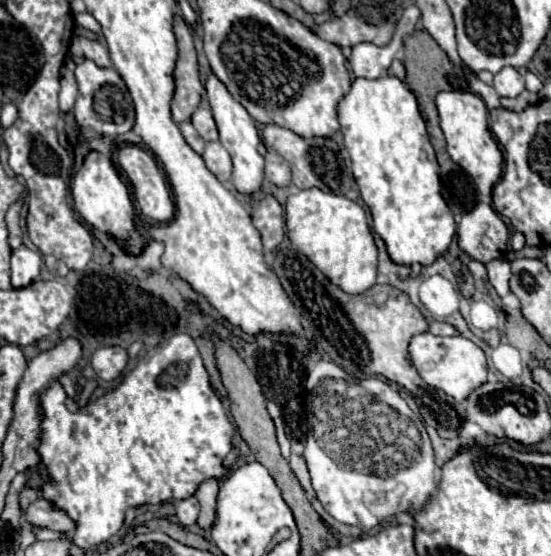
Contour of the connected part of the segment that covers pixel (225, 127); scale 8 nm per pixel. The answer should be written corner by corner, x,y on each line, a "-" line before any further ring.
213,72
207,74
205,88
207,88
207,98
209,98
209,106
211,106
213,118
217,122
219,142
231,154
231,162
233,162
233,186
239,192
243,192
243,194
251,194
251,192
259,190
261,182
263,182
263,156
257,152
257,146
259,146
261,138
259,138
259,132
257,132
255,120
229,94
229,90
225,90
225,84

